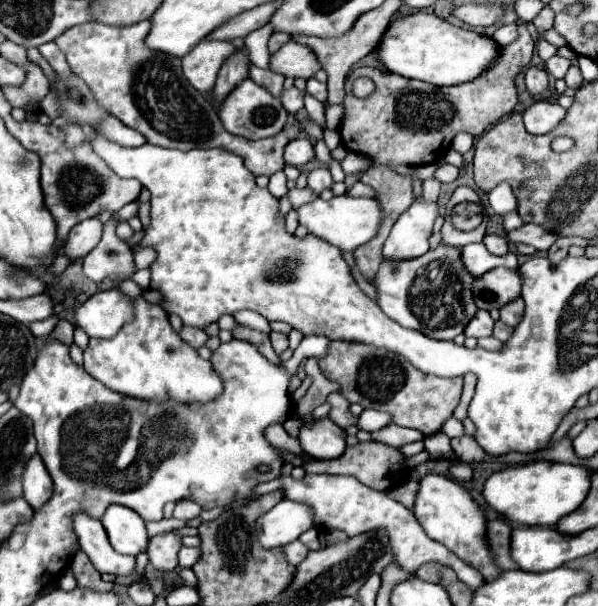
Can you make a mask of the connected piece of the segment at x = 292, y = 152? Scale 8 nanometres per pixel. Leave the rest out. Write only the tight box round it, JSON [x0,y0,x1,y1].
[285,137,315,167]

